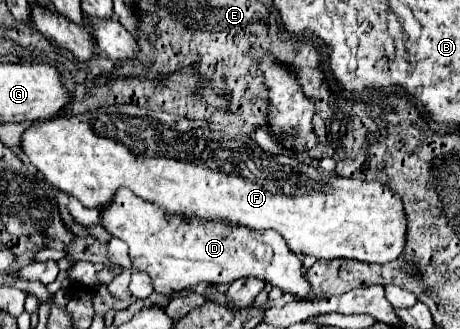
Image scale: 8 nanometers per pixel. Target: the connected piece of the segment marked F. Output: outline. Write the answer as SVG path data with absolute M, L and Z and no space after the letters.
M123 104L123 106L101 106L97 110L91 110L91 112L83 112L83 114L77 114L77 116L59 116L59 118L53 118L53 120L47 120L47 122L41 122L41 124L29 124L23 134L21 134L21 150L23 154L27 156L27 160L45 176L45 180L59 188L61 192L65 194L71 194L75 196L83 206L87 208L99 208L99 206L105 206L117 188L129 188L131 192L135 192L137 196L141 196L143 200L163 208L163 210L169 210L169 212L181 212L181 214L195 214L203 220L215 220L215 218L223 218L227 220L229 224L243 224L247 228L253 228L253 230L267 230L267 228L273 228L277 230L287 246L297 254L311 254L315 258L321 258L321 260L335 260L335 258L353 258L353 260L363 260L367 262L373 260L375 264L385 264L385 262L391 262L391 260L397 260L403 252L405 252L405 244L407 244L407 216L405 216L405 210L403 210L403 204L401 204L401 196L395 194L389 186L381 184L379 180L371 180L371 182L365 182L365 180L357 180L357 178L343 178L335 172L323 172L321 168L317 166L311 166L307 162L299 162L299 160L293 160L291 156L283 156L283 154L271 154L271 152L265 152L251 136L243 134L241 130L235 130L225 126L225 132L221 128L221 124L215 124L215 122L205 122L205 120L189 120L189 118L183 118L183 116L175 116L175 114L165 114L165 112L153 112L153 110L143 110L139 106L133 106L133 104Z

